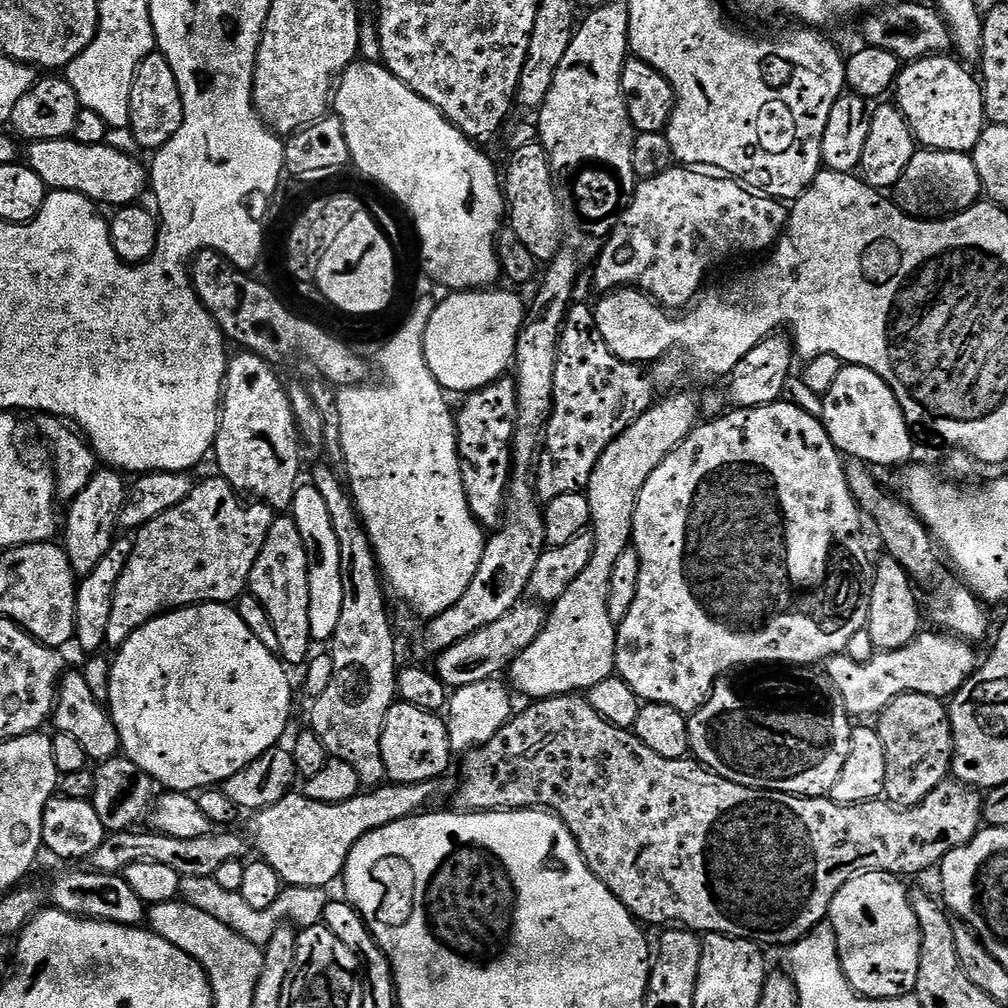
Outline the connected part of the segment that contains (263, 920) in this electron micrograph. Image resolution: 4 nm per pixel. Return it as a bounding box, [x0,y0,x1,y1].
[180,876,330,946]

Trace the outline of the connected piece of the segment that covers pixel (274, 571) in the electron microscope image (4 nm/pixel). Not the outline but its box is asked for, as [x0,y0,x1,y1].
[248,514,314,665]

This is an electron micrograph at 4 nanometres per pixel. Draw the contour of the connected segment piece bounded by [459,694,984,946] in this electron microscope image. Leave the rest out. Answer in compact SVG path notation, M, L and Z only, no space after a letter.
M580 694L550 696L547 700L537 700L529 705L529 708L524 708L521 712L519 709L485 744L472 747L463 753L461 760L464 761L460 764L459 807L478 812L522 808L551 812L570 830L582 858L588 863L589 870L628 907L637 921L645 925L683 926L697 934L717 932L723 936L737 936L739 940L754 940L764 946L776 944L779 940L795 942L813 928L825 923L830 906L834 902L834 894L838 894L840 887L851 876L861 872L891 872L904 878L916 876L927 868L935 869L946 854L966 846L982 828L984 802L981 793L952 778L936 786L913 808L897 808L895 804L890 804L883 798L867 800L861 804L839 804L828 796L795 796L785 792L772 792L768 788L742 786L738 782L722 778L695 758L662 758L662 754L654 754L654 750L650 750L650 746L646 746L646 742L642 742L642 738L638 738L635 731L606 722L606 718L602 718L602 714L598 714L598 710L594 710L588 699Z

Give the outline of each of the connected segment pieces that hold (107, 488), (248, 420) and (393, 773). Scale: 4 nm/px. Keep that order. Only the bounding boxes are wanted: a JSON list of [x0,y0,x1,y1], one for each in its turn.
[[62,466,129,578],[214,350,302,510],[380,703,450,784]]

